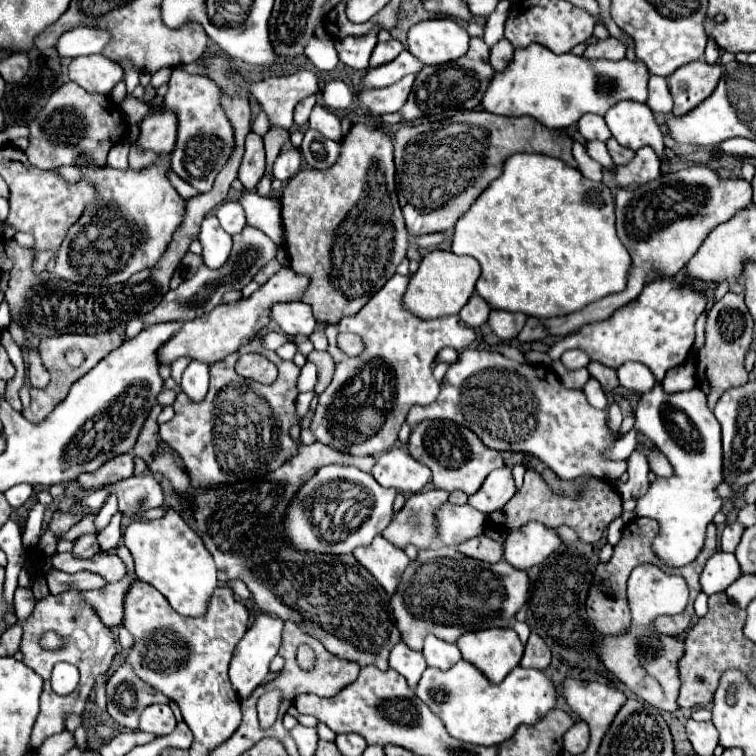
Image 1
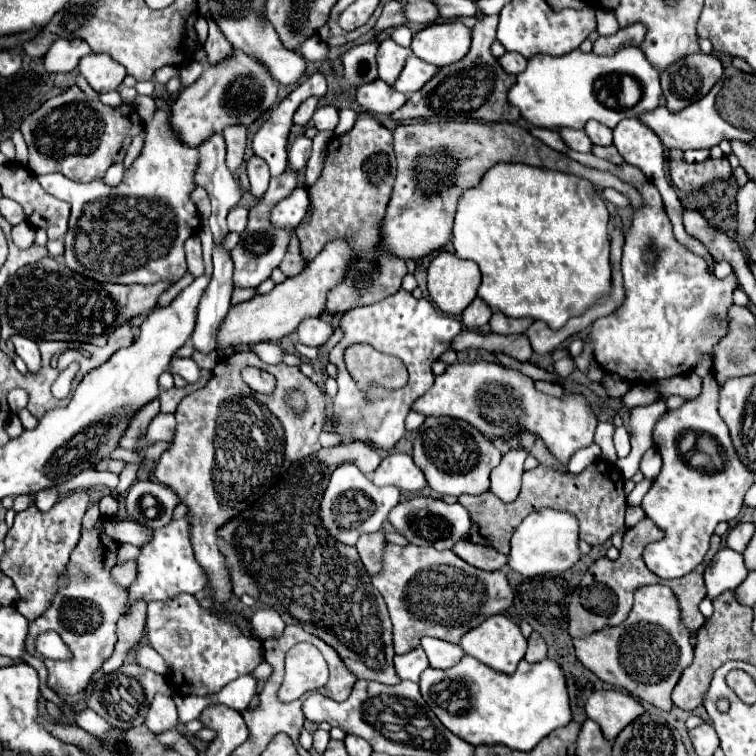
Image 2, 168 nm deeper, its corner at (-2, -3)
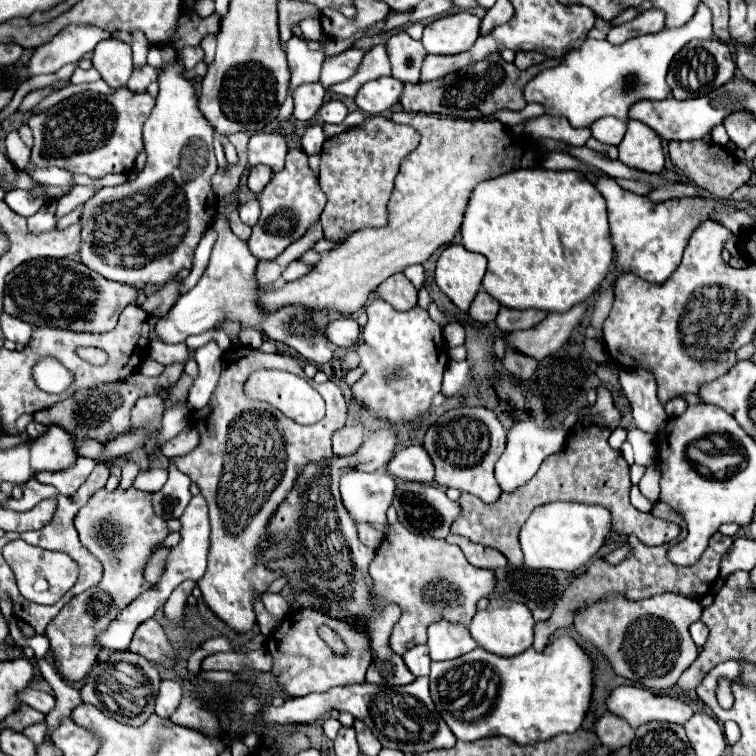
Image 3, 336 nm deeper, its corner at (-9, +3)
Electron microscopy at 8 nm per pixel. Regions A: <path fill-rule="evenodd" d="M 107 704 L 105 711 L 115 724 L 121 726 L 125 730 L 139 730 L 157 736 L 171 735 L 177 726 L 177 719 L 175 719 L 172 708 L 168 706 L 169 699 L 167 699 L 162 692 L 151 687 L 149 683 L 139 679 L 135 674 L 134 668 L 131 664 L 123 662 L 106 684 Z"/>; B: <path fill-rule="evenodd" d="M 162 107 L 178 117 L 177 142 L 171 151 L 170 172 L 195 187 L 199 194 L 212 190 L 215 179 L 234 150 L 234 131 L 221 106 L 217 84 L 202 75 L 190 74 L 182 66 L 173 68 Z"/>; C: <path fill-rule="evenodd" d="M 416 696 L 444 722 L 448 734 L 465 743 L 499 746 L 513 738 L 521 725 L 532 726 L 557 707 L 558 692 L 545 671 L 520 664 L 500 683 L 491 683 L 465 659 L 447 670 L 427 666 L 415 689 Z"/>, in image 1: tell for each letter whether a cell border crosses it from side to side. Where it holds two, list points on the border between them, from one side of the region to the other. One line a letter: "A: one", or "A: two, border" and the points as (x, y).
A: two, border (166, 704), (150, 704), (139, 715), (139, 729)
B: one
C: one

